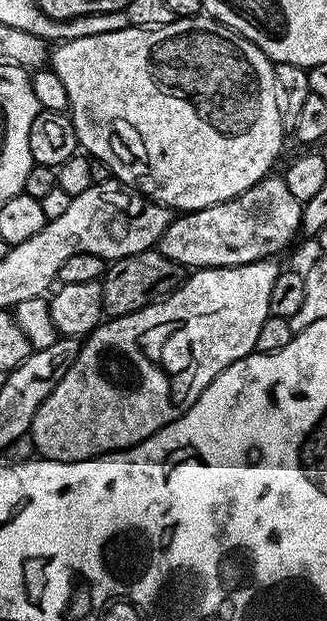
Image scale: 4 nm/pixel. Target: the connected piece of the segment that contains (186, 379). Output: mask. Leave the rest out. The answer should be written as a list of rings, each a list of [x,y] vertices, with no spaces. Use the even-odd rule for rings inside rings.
[[[268,259],[254,261],[248,265],[227,265],[224,269],[194,270],[179,288],[162,300],[155,301],[131,314],[112,317],[100,323],[92,333],[87,334],[85,340],[80,344],[79,354],[73,367],[69,367],[69,371],[65,371],[61,383],[57,383],[57,387],[53,387],[51,394],[39,405],[29,434],[35,440],[36,450],[48,461],[86,461],[89,457],[132,449],[133,446],[140,445],[142,441],[164,429],[170,421],[175,421],[178,417],[183,416],[185,411],[189,411],[189,407],[193,407],[193,403],[197,403],[201,391],[205,391],[205,387],[209,387],[209,383],[213,383],[213,379],[217,379],[217,375],[221,375],[221,371],[225,371],[225,367],[229,367],[242,357],[247,357],[250,353],[255,352],[257,334],[261,332],[261,323],[265,323],[265,319],[271,316],[269,294],[273,292],[273,282],[277,280],[277,275],[281,271],[280,266],[275,266],[275,263],[274,260]]]

